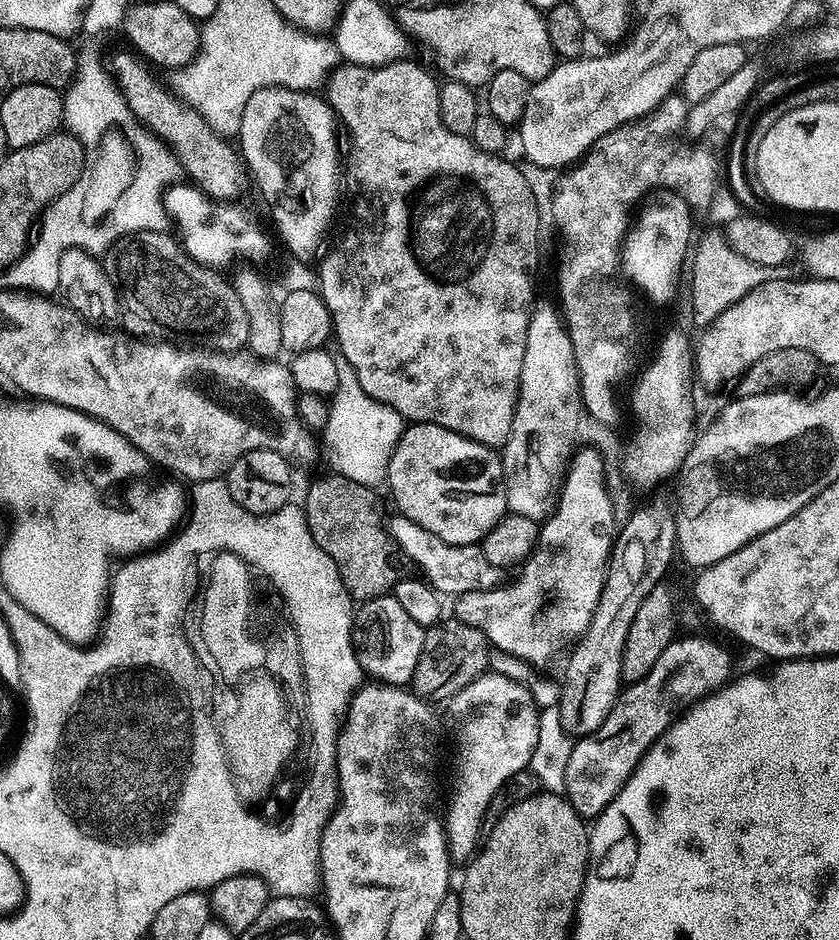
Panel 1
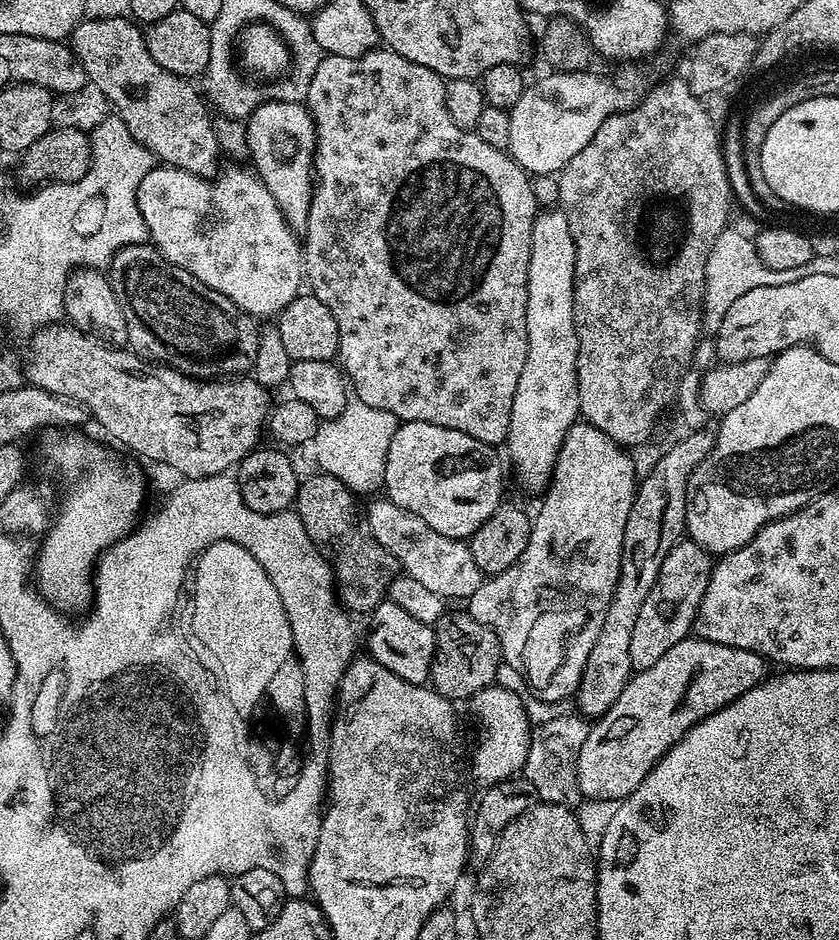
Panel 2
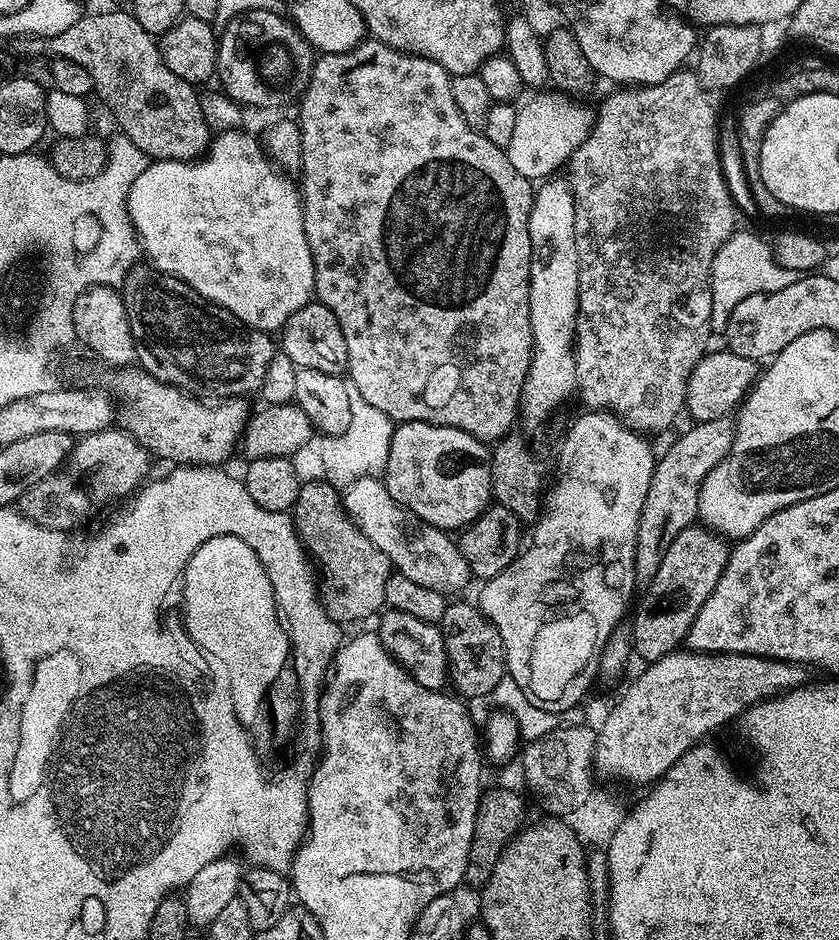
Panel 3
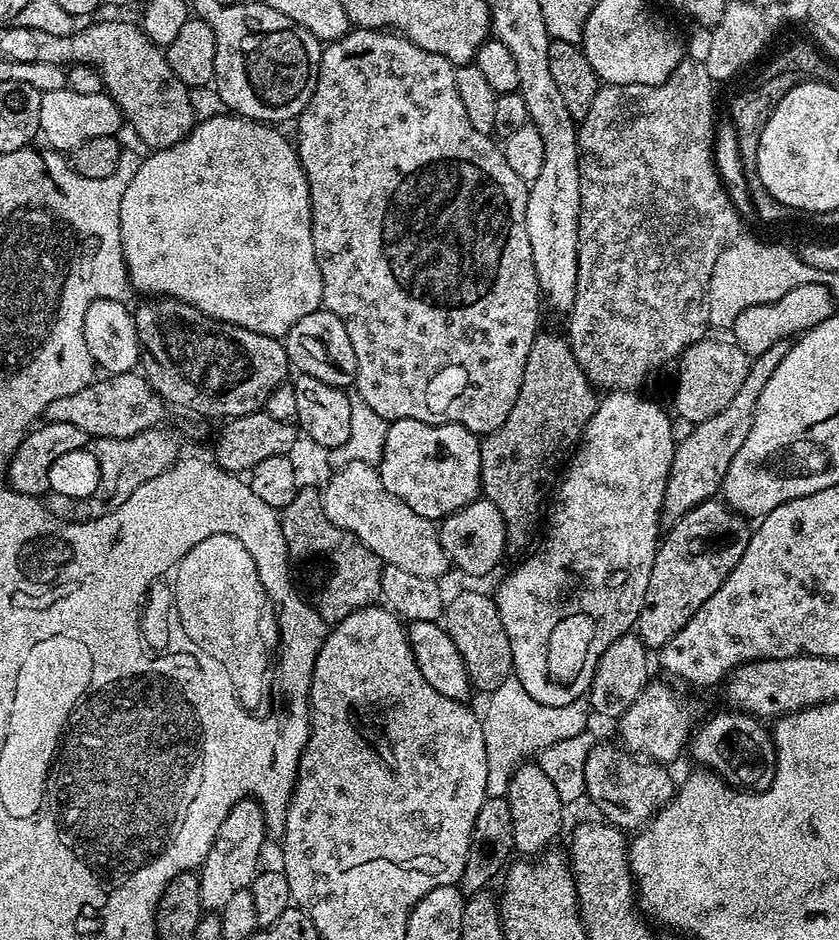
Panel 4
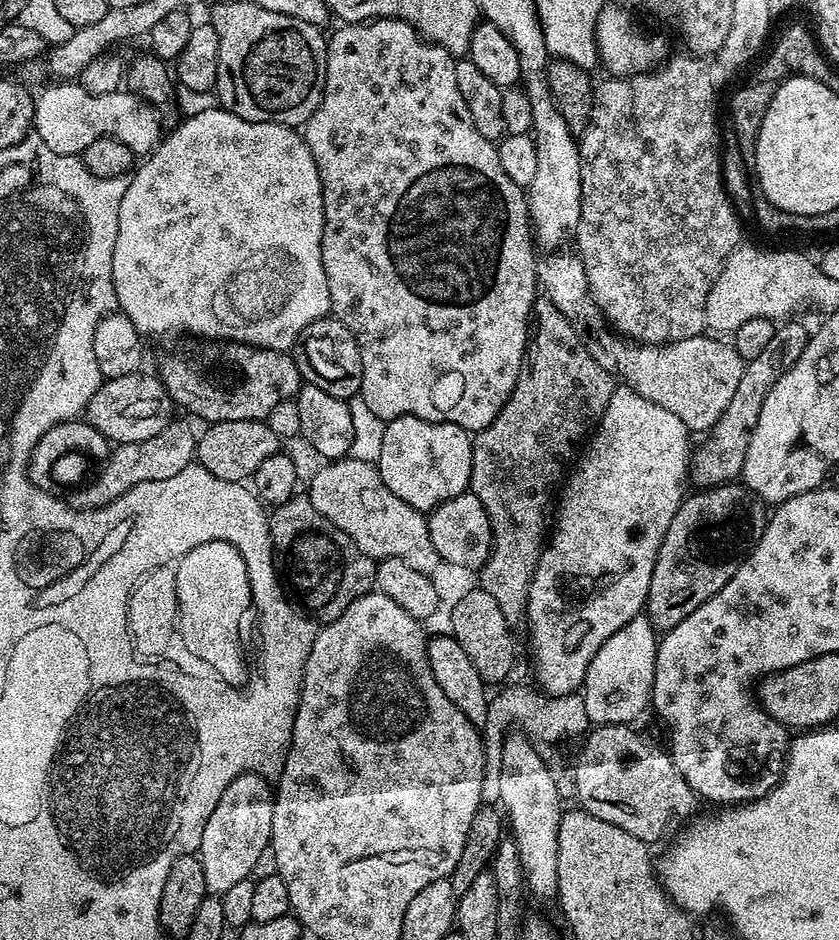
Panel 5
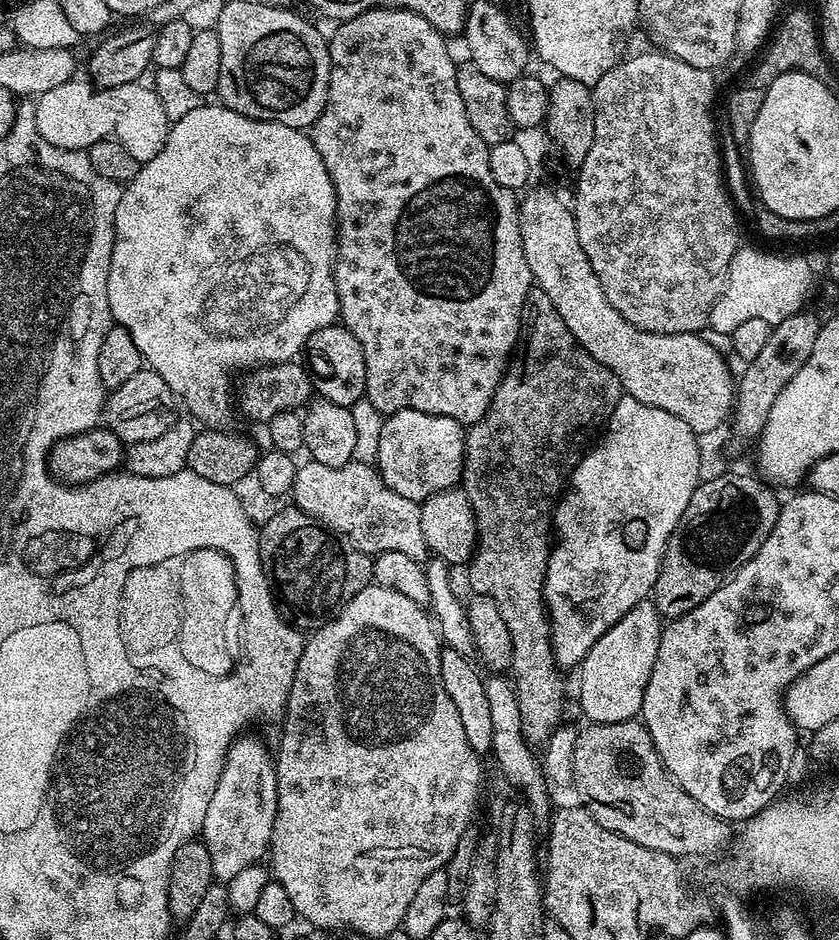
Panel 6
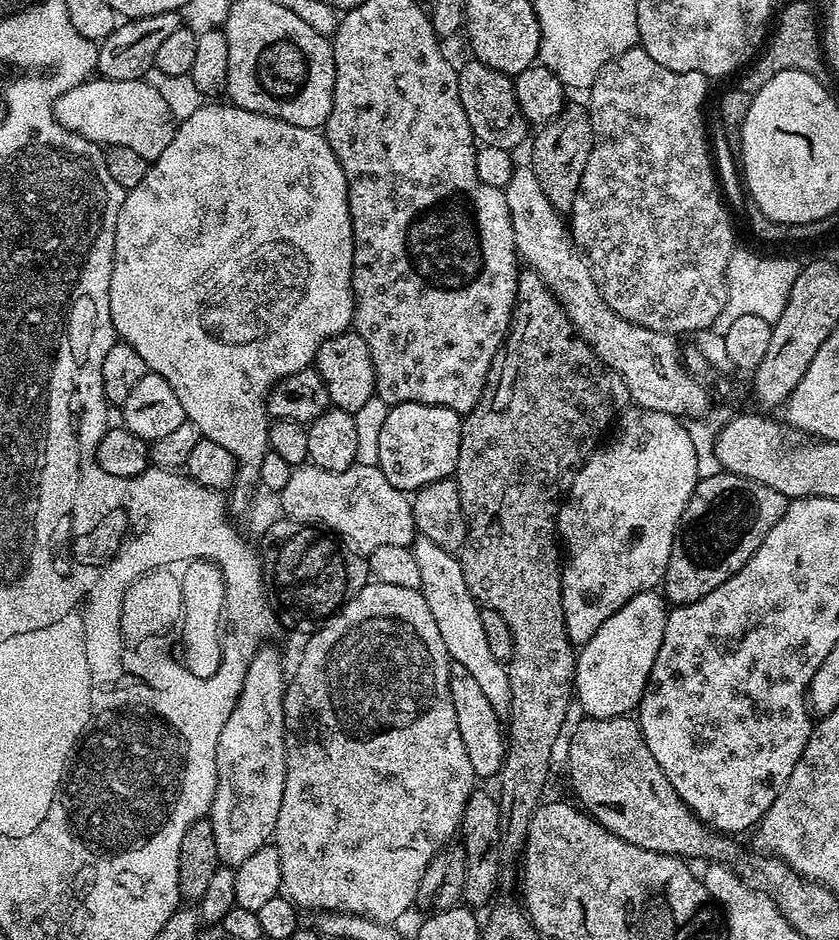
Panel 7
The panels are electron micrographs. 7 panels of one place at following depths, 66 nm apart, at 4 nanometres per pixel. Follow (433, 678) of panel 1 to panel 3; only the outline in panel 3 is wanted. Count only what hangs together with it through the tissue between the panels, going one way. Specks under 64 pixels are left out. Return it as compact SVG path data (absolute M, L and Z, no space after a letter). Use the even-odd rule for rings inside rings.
M455 600L448 603L438 625L448 655L451 687L456 687L455 691L464 698L491 697L495 686L506 672L502 638L493 624L481 614L475 603L467 604L464 600Z

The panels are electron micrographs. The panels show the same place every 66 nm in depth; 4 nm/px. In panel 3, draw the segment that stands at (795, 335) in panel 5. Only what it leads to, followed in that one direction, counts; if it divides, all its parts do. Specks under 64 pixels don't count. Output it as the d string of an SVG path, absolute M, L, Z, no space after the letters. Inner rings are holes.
M728 416L715 418L713 421L702 421L693 423L693 428L688 428L656 461L656 469L654 470L654 478L650 482L650 490L646 494L646 502L640 511L640 521L638 522L638 530L636 531L636 578L637 581L647 582L654 578L654 574L658 570L658 566L662 562L662 554L666 554L666 550L670 550L670 542L674 542L674 538L678 538L678 534L684 528L691 528L697 523L698 517L698 498L700 497L700 487L706 478L706 474L710 474L710 470L714 470L714 466L718 466L718 462L722 462L722 458L726 458L726 454L730 450L730 446L736 437L735 423Z

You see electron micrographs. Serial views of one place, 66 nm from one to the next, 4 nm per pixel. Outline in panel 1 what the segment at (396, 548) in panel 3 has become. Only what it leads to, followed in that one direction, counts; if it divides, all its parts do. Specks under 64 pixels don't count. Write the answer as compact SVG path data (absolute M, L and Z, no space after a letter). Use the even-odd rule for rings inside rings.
M392 514L392 517L389 515L386 527L401 553L420 567L419 575L445 597L455 598L467 592L481 592L501 583L502 569L487 561L480 544L447 544L442 542L442 538L438 538L438 534L422 530L418 522L410 522L410 518L399 514Z

